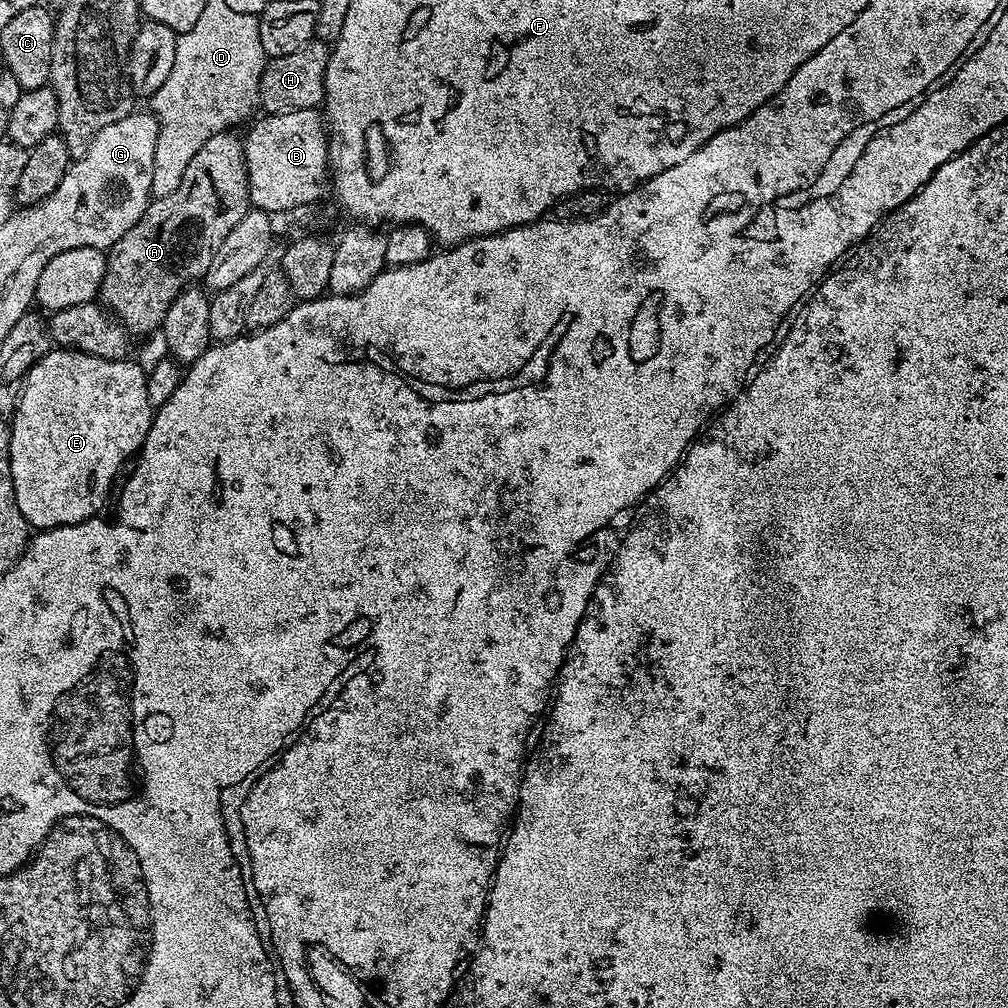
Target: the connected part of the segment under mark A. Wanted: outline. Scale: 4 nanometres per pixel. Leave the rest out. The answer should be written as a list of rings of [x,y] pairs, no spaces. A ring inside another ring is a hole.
[[[232,130],[219,132],[202,142],[202,150],[190,158],[190,166],[186,166],[186,174],[182,174],[179,186],[170,190],[170,194],[156,196],[140,221],[107,249],[108,261],[101,280],[99,299],[129,333],[137,332],[144,336],[163,325],[164,312],[170,310],[170,302],[174,302],[174,298],[178,298],[180,291],[189,287],[190,282],[199,281],[196,280],[199,276],[200,279],[207,277],[218,246],[226,242],[226,234],[230,234],[230,230],[234,230],[234,226],[249,212],[244,146],[241,137],[234,133]]]

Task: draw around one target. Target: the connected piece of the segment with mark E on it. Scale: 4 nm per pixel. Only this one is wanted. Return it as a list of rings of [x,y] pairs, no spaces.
[[[59,346],[45,351],[44,355],[37,360],[24,378],[24,387],[20,389],[20,399],[16,402],[16,411],[10,417],[10,427],[12,437],[8,453],[10,454],[10,470],[12,471],[12,481],[14,482],[14,494],[18,502],[18,510],[22,510],[22,518],[33,529],[43,530],[46,528],[57,528],[58,526],[70,526],[78,522],[86,522],[93,519],[104,508],[104,503],[108,500],[108,491],[112,488],[112,483],[116,480],[116,475],[120,472],[120,464],[124,464],[133,459],[144,445],[146,434],[152,425],[154,409],[147,398],[148,372],[140,364],[135,364],[132,358],[123,360],[107,360],[101,356],[95,356],[89,352],[78,352],[75,350],[65,350]]]

